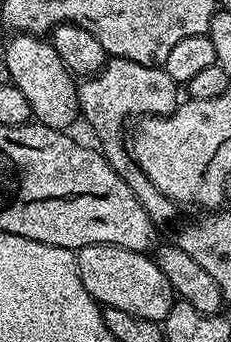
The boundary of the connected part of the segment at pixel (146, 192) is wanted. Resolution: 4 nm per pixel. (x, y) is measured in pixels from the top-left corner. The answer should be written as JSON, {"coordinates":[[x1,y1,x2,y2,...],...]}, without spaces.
{"coordinates":[[109,58,100,72,78,83,77,92,80,115,93,127,98,140,96,143,106,162,124,178,127,186,131,186,131,194,139,198,143,210,149,212,153,221,171,219,176,214,178,205,163,195,155,182,151,182,151,178,147,178,147,174,138,166,127,147,127,128,125,132,125,119,128,116,168,116,177,109,179,85,171,78,171,74,167,74,164,67,155,64,140,64,127,58]]}

